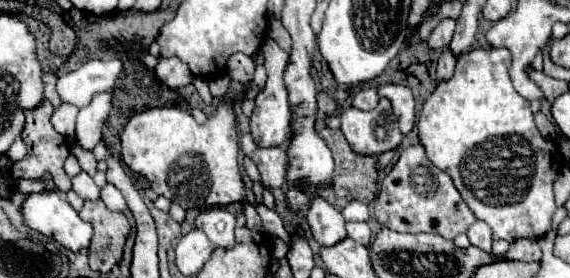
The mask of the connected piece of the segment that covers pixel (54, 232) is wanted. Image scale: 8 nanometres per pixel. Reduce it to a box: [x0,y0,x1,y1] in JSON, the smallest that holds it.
[23,190,93,252]

